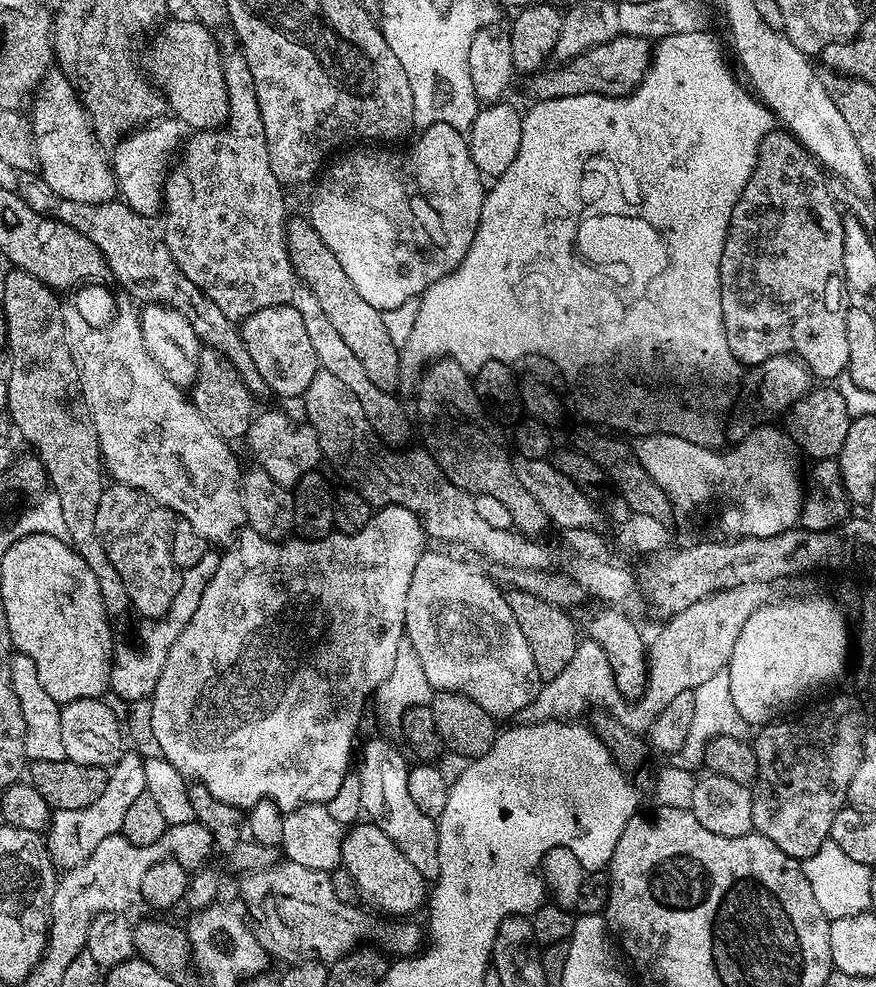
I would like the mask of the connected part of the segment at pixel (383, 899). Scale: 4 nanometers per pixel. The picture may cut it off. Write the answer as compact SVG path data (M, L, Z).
M360 822L355 826L349 827L343 833L341 842L341 860L342 868L349 872L350 877L354 880L357 897L362 901L365 900L372 908L377 908L380 912L385 912L388 918L408 918L425 907L426 904L426 878L421 875L420 871L406 858L382 830L378 830L375 824L371 822Z

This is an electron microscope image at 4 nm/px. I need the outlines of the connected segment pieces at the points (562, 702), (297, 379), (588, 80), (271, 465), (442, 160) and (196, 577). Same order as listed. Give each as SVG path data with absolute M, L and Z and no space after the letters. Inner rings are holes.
M583 639L577 643L575 652L570 662L566 664L562 673L545 681L538 695L522 710L517 712L516 720L520 724L537 724L546 720L574 720L577 719L586 708L604 709L604 676L613 677L609 660L602 648L596 642ZM600 680L600 684L596 684ZM596 684L596 688L592 688Z
M290 302L266 306L239 321L238 327L242 342L246 346L246 350L250 350L250 358L254 358L254 366L258 366L258 374L262 374L269 393L273 397L275 395L303 397L304 391L308 389L314 374L318 371L318 365L314 346L310 346L310 337L306 334L306 325L302 322L302 314L298 314L296 307Z
M623 34L610 42L594 46L572 60L545 67L531 77L533 97L536 100L570 98L582 94L623 98L644 81L649 66L652 65L653 45L646 37L632 37Z
M264 412L255 417L246 437L252 451L255 467L266 470L270 478L280 485L292 488L306 473L313 471L321 463L320 440L312 425L307 421L296 422L282 412Z
M431 124L429 128L423 129L419 134L421 136L413 142L412 149L402 153L401 156L391 156L388 152L352 152L356 150L348 150L343 153L345 156L341 160L333 159L327 165L323 175L319 177L320 185L317 186L316 193L312 196L312 205L306 212L307 219L311 220L314 230L318 230L318 238L322 238L322 242L326 242L326 246L330 246L330 254L334 254L334 258L338 258L342 270L346 270L346 278L350 278L354 290L358 290L358 294L362 294L362 298L366 298L366 302L370 302L370 306L374 306L380 312L392 310L400 306L406 299L420 296L438 278L442 278L447 272L453 272L462 258L466 256L466 250L470 250L470 242L474 242L474 234L478 230L482 218L486 180L478 170L478 166L474 166L474 158L470 158L467 135L461 129L445 124Z
M209 550L202 554L201 560L195 566L183 569L178 594L174 594L174 602L170 602L170 608L165 616L159 620L144 620L140 628L140 644L144 648L120 648L114 652L114 666L108 670L108 686L111 692L118 694L118 698L135 702L135 700L147 701L152 691L158 686L158 678L162 674L162 666L166 666L166 658L170 646L182 634L182 630L194 618L194 610L198 610L198 602L202 598L202 590L214 578L214 570L218 570L218 562L221 553Z

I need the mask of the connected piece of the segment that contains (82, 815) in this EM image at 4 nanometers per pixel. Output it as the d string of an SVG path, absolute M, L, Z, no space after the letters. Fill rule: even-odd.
M125 751L116 763L108 768L108 781L105 792L90 806L82 806L78 810L55 810L50 816L50 827L46 832L48 853L57 869L69 870L82 866L99 844L119 833L122 818L126 818L126 810L130 810L133 802L143 794L146 786L145 757L136 752Z

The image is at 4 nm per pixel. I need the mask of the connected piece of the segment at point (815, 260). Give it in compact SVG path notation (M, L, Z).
M773 130L764 135L762 142L760 143L760 149L756 155L756 165L754 170L750 174L750 178L746 182L746 190L740 192L738 202L732 208L732 217L730 218L730 226L728 227L728 233L726 234L726 242L724 243L724 249L722 250L722 262L720 263L720 293L722 294L722 322L724 323L724 331L726 332L726 342L730 342L730 350L734 350L734 358L739 360L741 365L751 366L753 364L761 364L766 362L766 358L774 358L775 356L787 356L789 354L799 356L804 361L804 365L808 367L809 373L813 377L816 376L817 381L820 382L832 382L836 377L843 376L848 370L848 359L850 358L850 346L846 339L846 314L850 307L850 301L847 300L847 296L850 296L850 289L846 282L846 266L843 265L842 260L842 242L844 241L844 216L842 212L836 209L836 204L832 201L832 192L828 189L828 184L824 181L825 173L822 171L816 160L810 155L804 147L800 144L800 141L787 130Z

